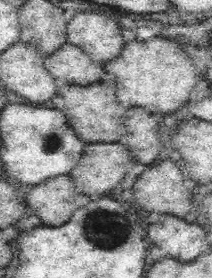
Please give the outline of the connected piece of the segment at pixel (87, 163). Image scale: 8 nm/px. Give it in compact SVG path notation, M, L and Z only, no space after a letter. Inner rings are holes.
M123 142L88 143L82 149L79 163L69 175L75 180L75 190L78 194L104 196L105 192L111 194L112 190L120 184L131 164L132 158Z

